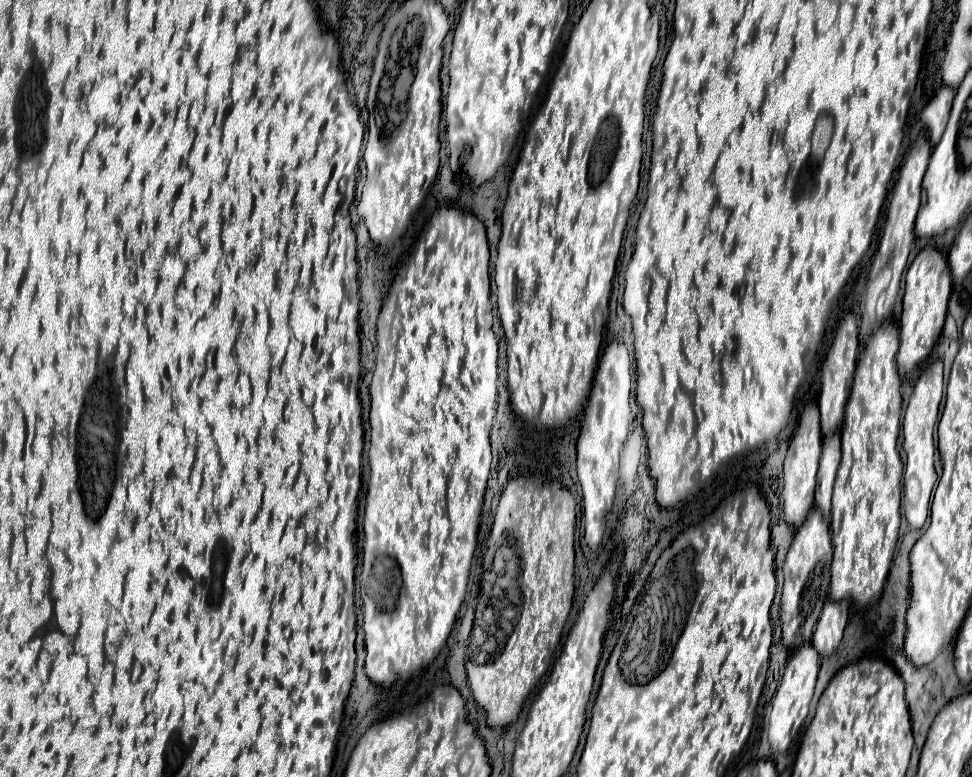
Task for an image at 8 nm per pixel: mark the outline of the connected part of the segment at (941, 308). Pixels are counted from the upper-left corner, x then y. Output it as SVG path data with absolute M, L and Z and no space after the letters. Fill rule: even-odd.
M927 246L923 248L905 276L905 296L903 296L903 314L901 314L901 346L897 352L897 366L901 376L917 368L933 350L947 314L947 300L951 294L951 270L945 256Z

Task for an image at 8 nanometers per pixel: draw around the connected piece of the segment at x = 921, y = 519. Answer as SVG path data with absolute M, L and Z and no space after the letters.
M935 360L917 380L913 394L909 398L909 406L905 410L903 418L903 448L907 452L907 464L903 472L903 498L901 506L907 518L907 524L911 530L919 530L925 524L927 510L929 510L929 496L933 492L937 472L933 466L935 456L935 442L933 442L934 431L937 424L937 414L944 394L943 362Z

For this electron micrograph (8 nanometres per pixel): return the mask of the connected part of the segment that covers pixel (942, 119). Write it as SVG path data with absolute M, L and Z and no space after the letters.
M941 86L937 90L937 94L933 96L933 100L923 108L921 112L921 120L929 130L929 140L933 144L939 142L939 136L943 134L943 128L947 124L949 112L951 112L951 104L955 98L955 90L949 86Z

